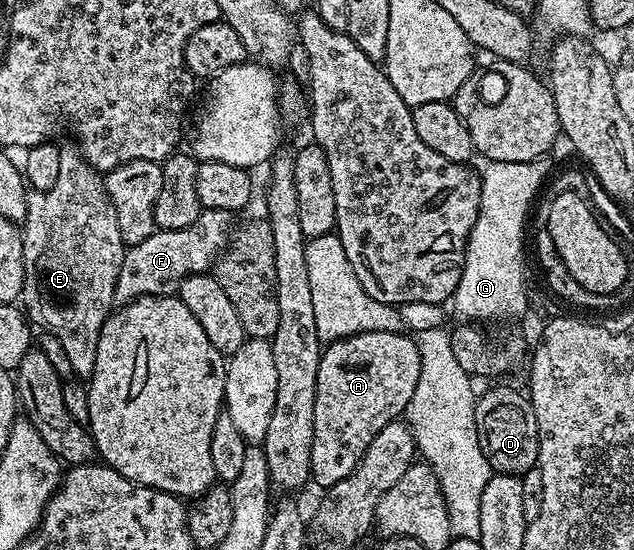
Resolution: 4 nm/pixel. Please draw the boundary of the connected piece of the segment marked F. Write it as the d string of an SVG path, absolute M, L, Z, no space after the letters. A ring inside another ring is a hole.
M205 209L192 222L192 226L184 226L180 230L155 230L144 242L131 244L123 251L120 274L116 278L115 305L130 304L133 300L139 300L142 296L172 296L177 293L182 282L190 276L201 276L213 269L217 259L222 255L231 235L231 213L224 210Z

